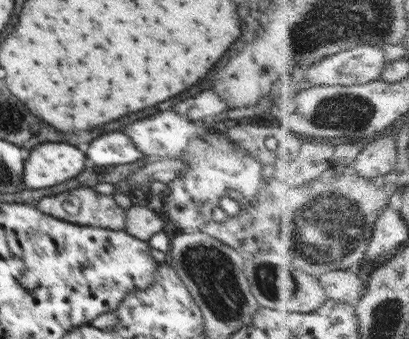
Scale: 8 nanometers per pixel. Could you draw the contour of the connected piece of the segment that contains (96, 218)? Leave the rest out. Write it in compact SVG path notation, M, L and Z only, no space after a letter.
M74 188L40 197L35 203L44 214L74 223L90 223L111 230L124 230L126 208L116 204L113 194L104 195L91 188Z

